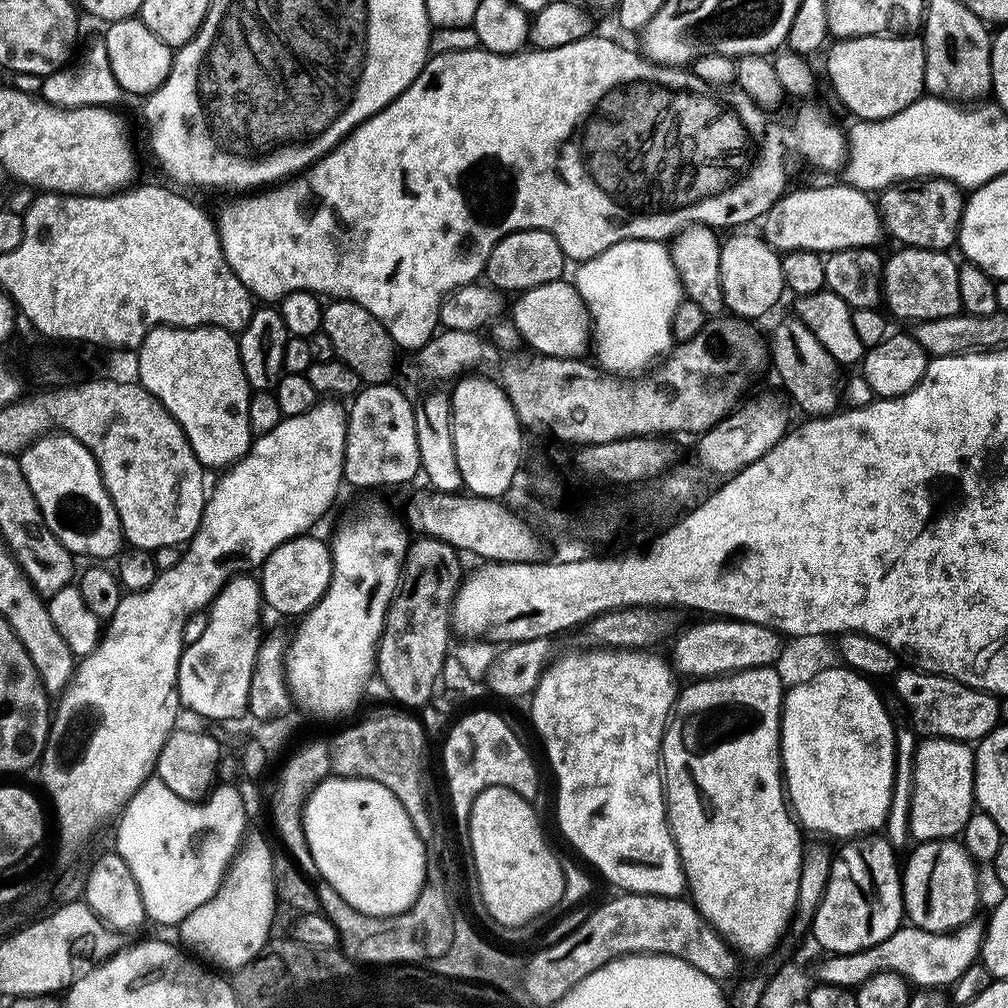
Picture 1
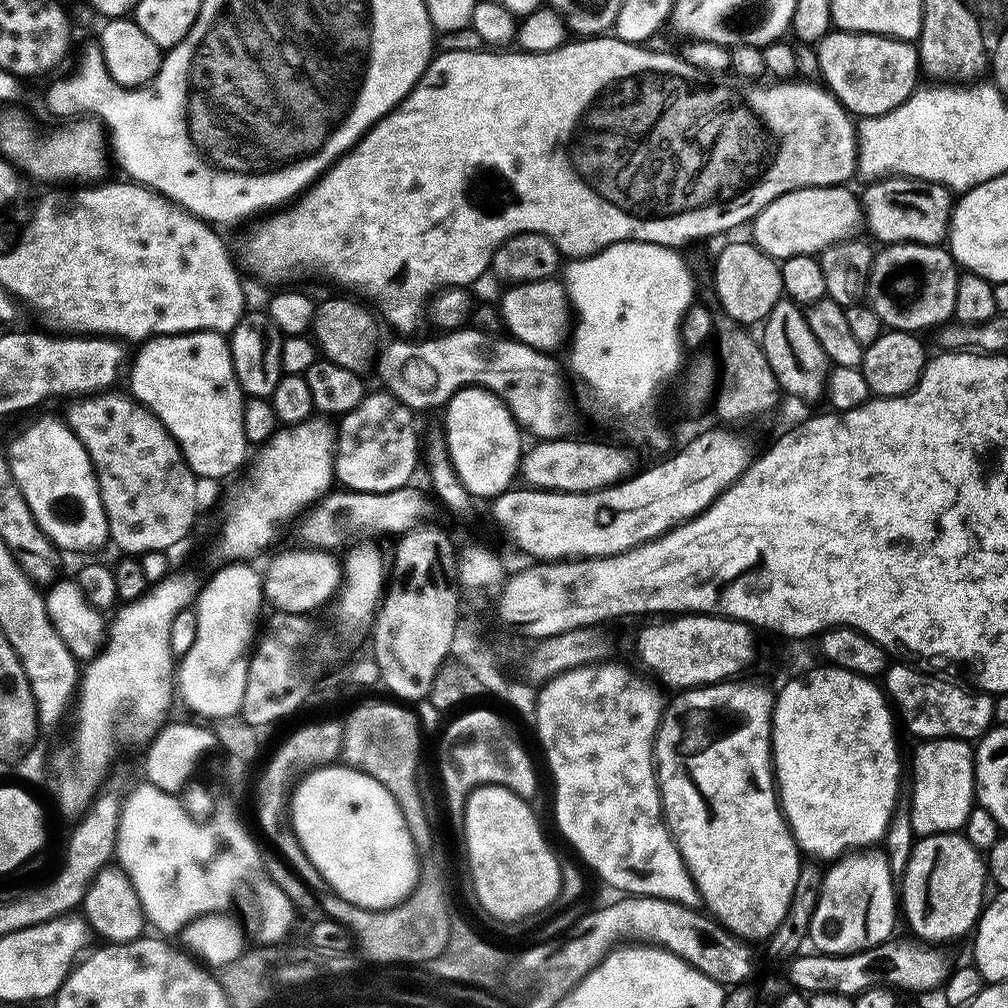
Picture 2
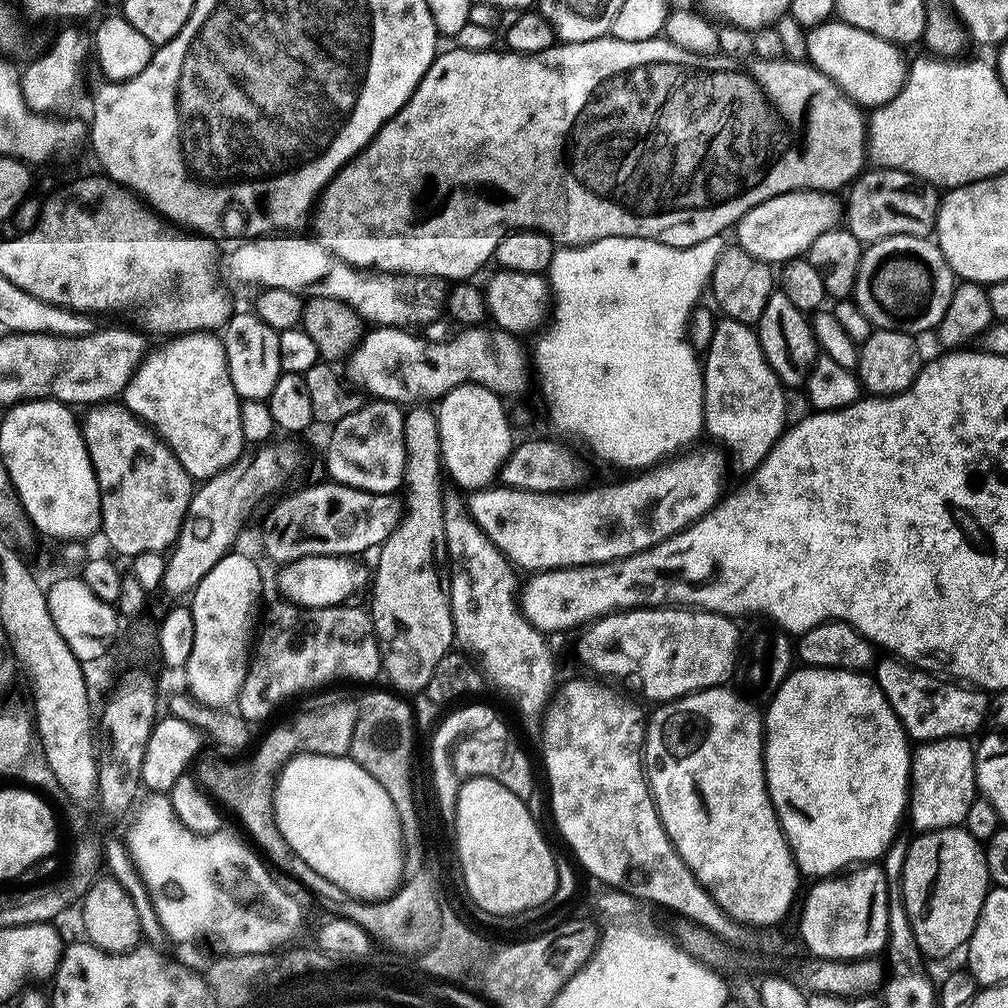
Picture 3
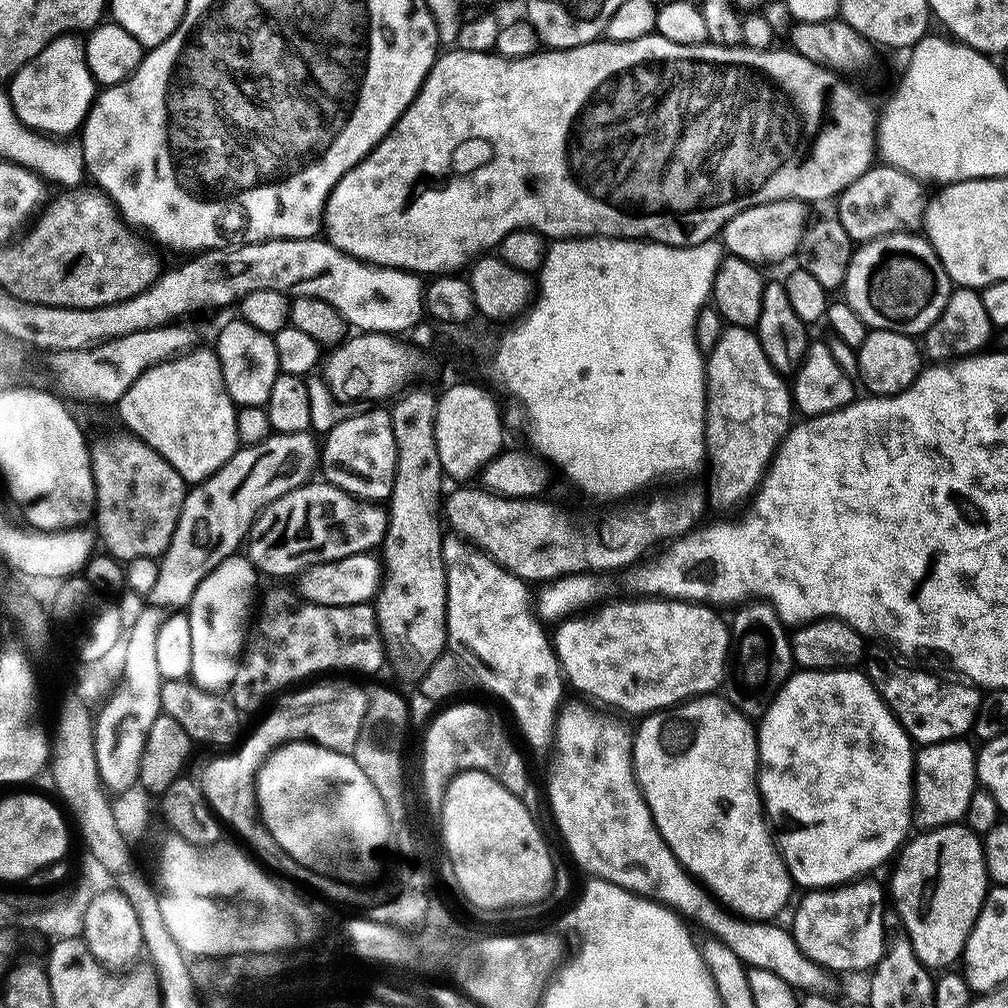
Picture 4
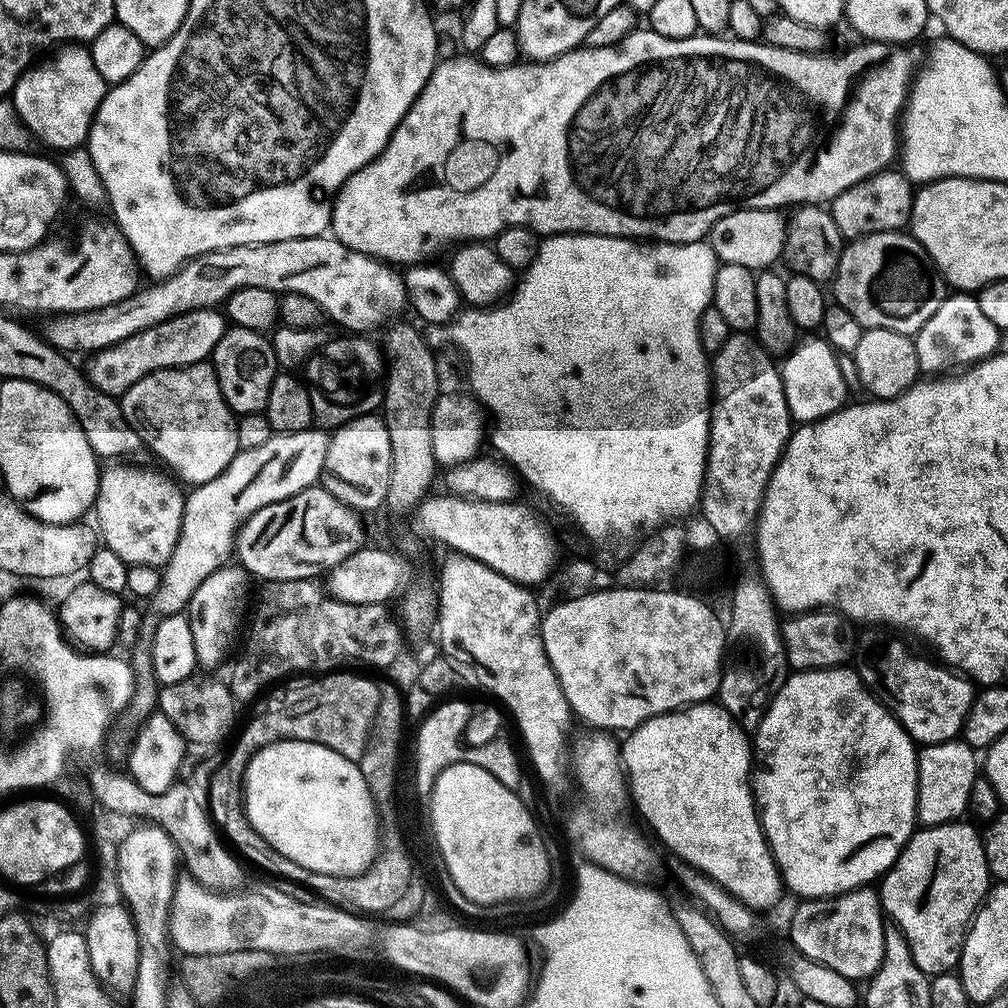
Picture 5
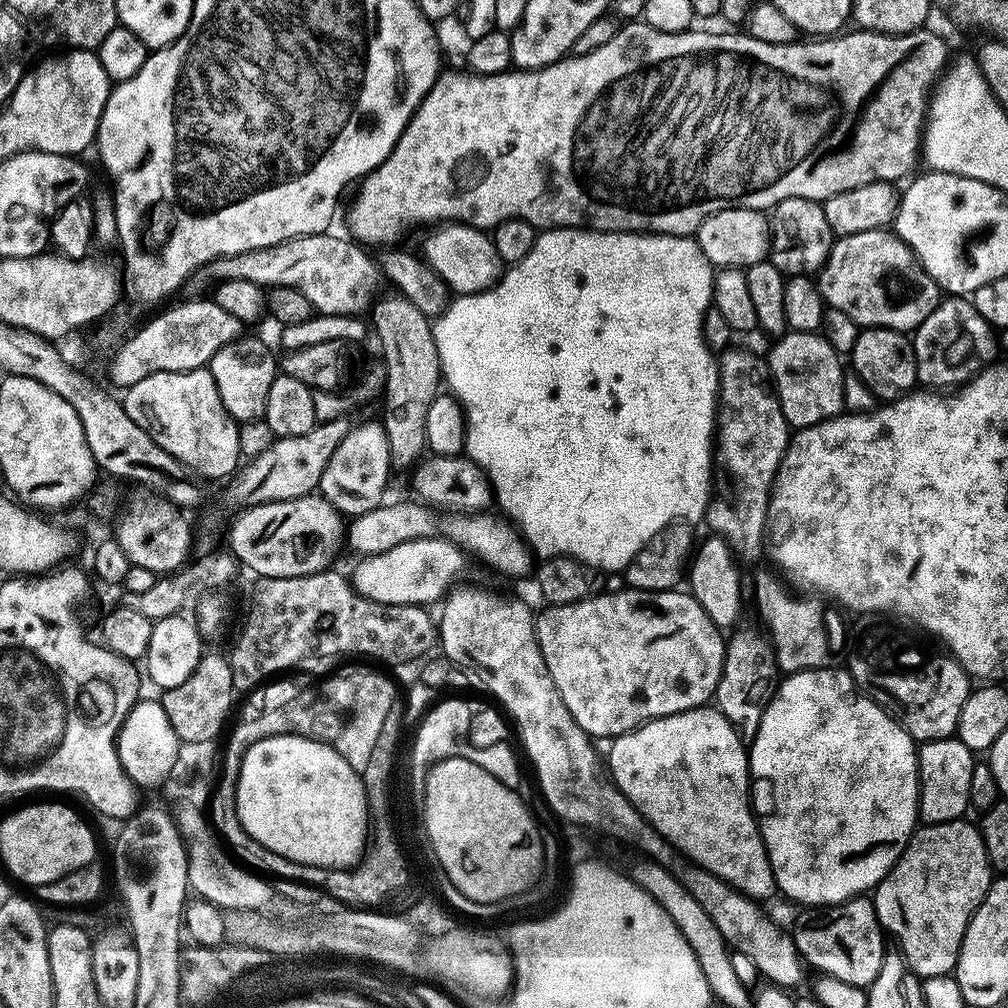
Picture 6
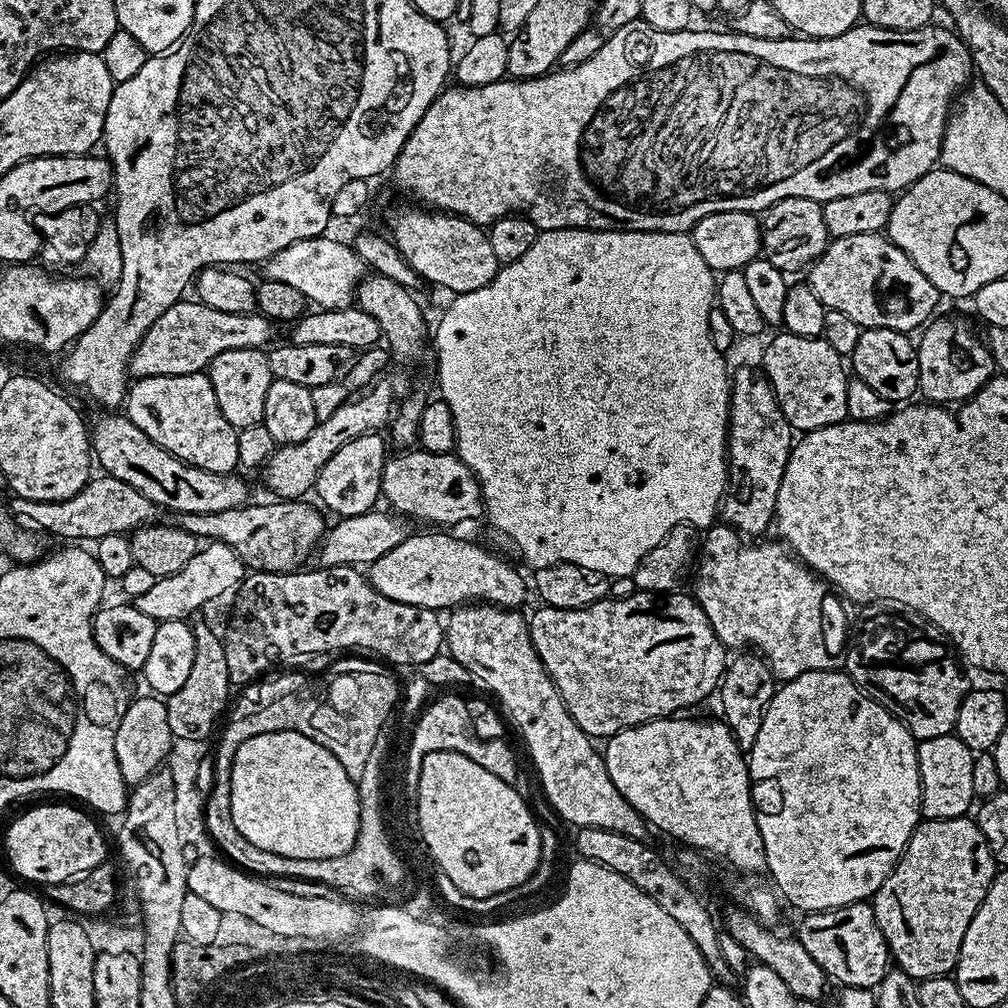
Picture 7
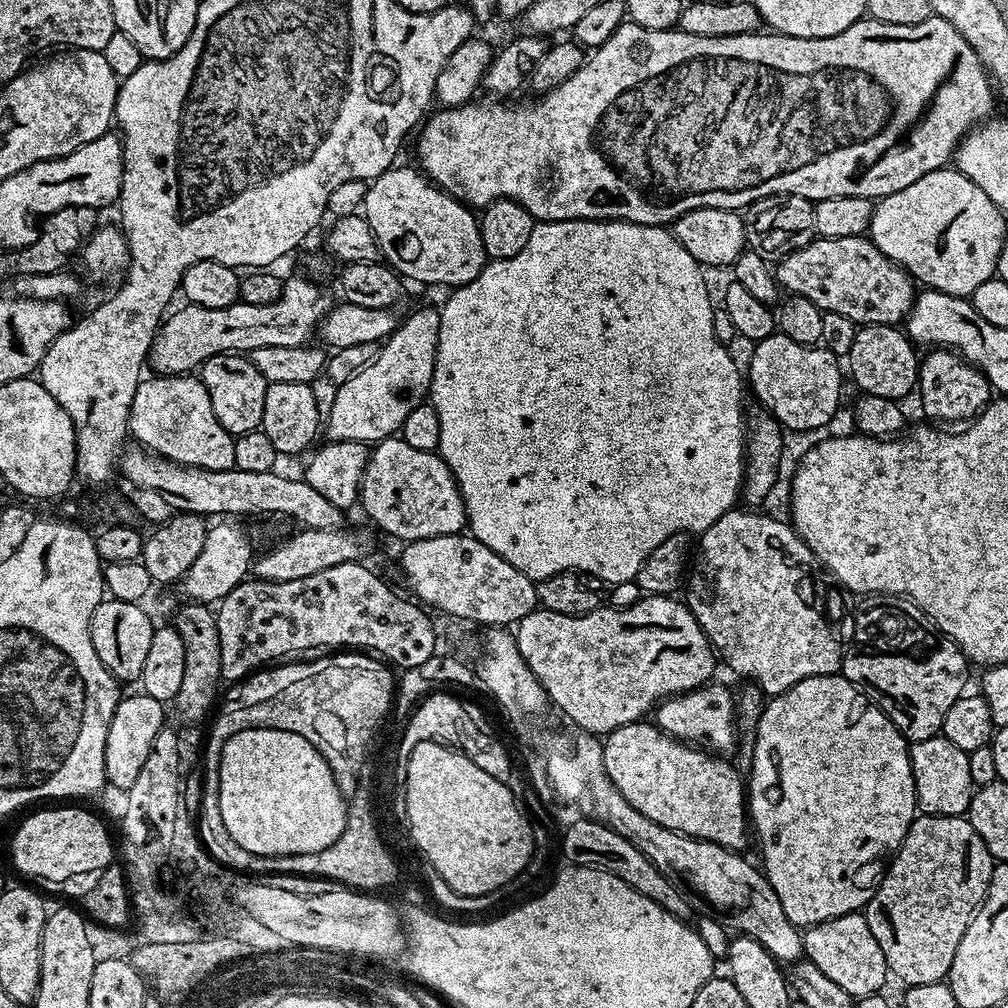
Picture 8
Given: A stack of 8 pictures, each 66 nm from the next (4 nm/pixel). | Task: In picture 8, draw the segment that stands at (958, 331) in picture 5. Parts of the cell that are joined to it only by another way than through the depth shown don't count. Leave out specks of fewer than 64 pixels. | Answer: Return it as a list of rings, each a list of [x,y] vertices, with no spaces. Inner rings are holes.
[[[939,346],[933,347],[928,357],[920,360],[918,396],[929,421],[964,420],[971,421],[993,399],[992,384],[980,373],[980,369],[965,362],[955,351]]]

